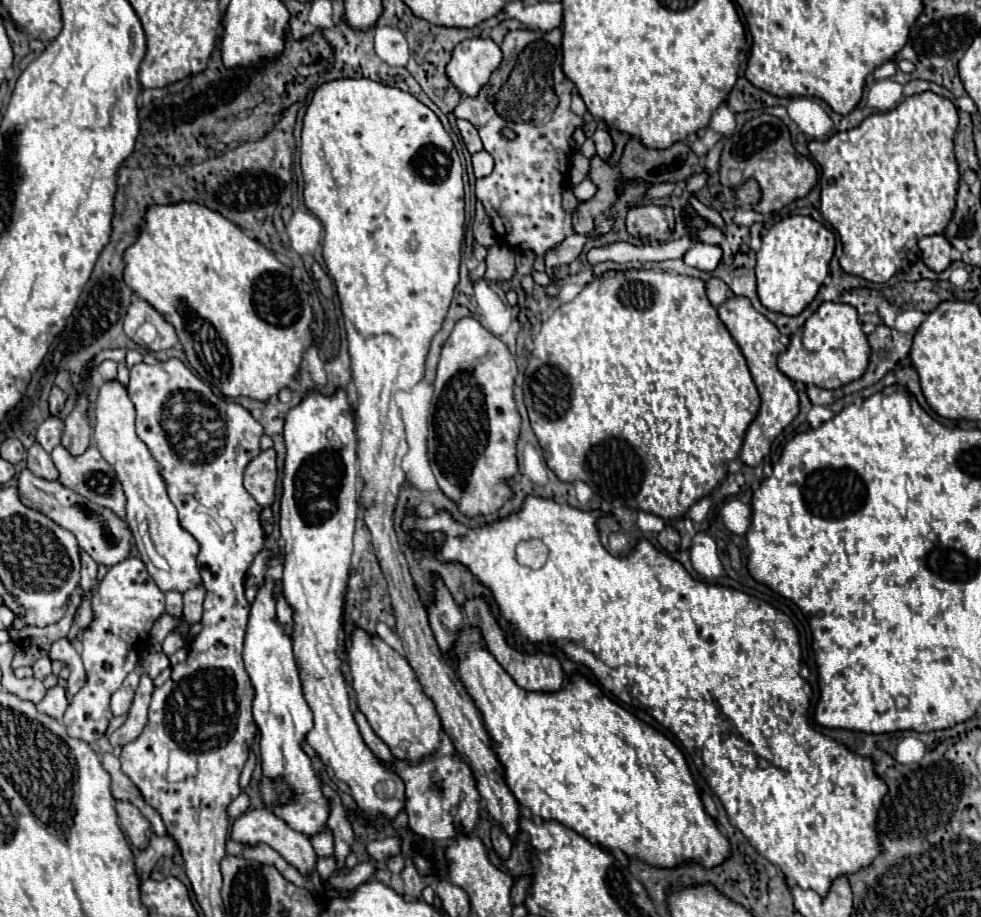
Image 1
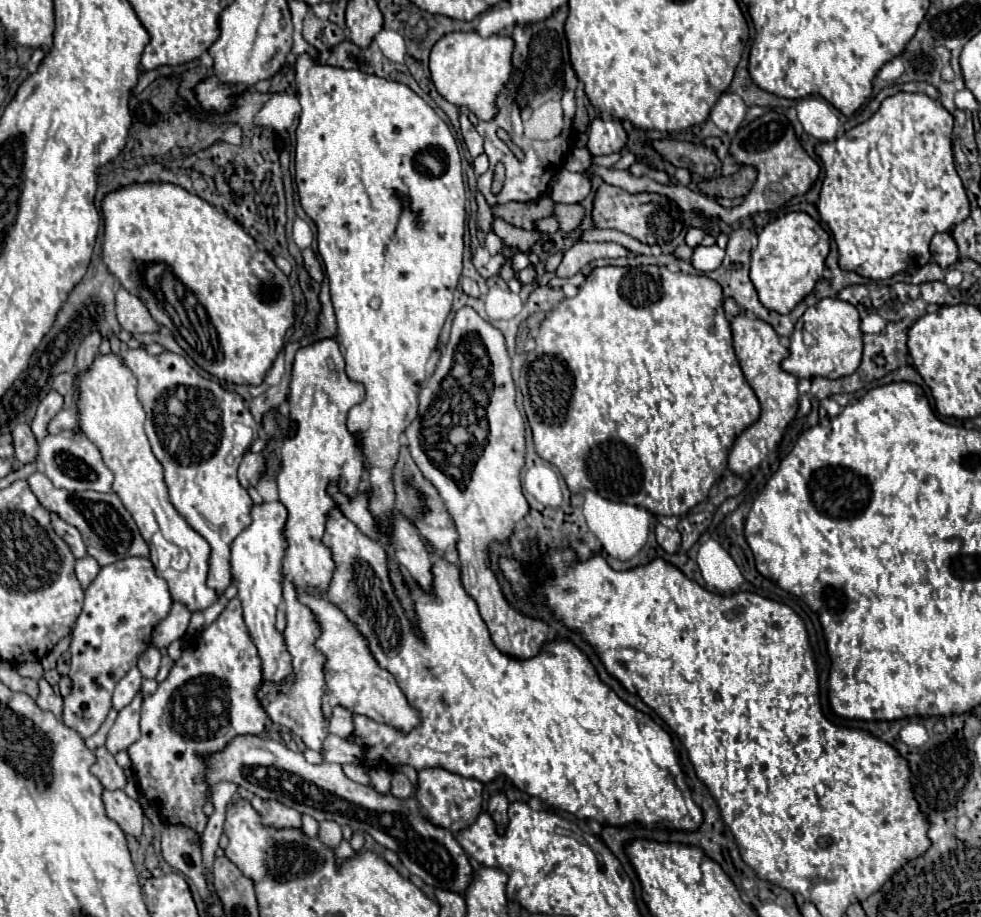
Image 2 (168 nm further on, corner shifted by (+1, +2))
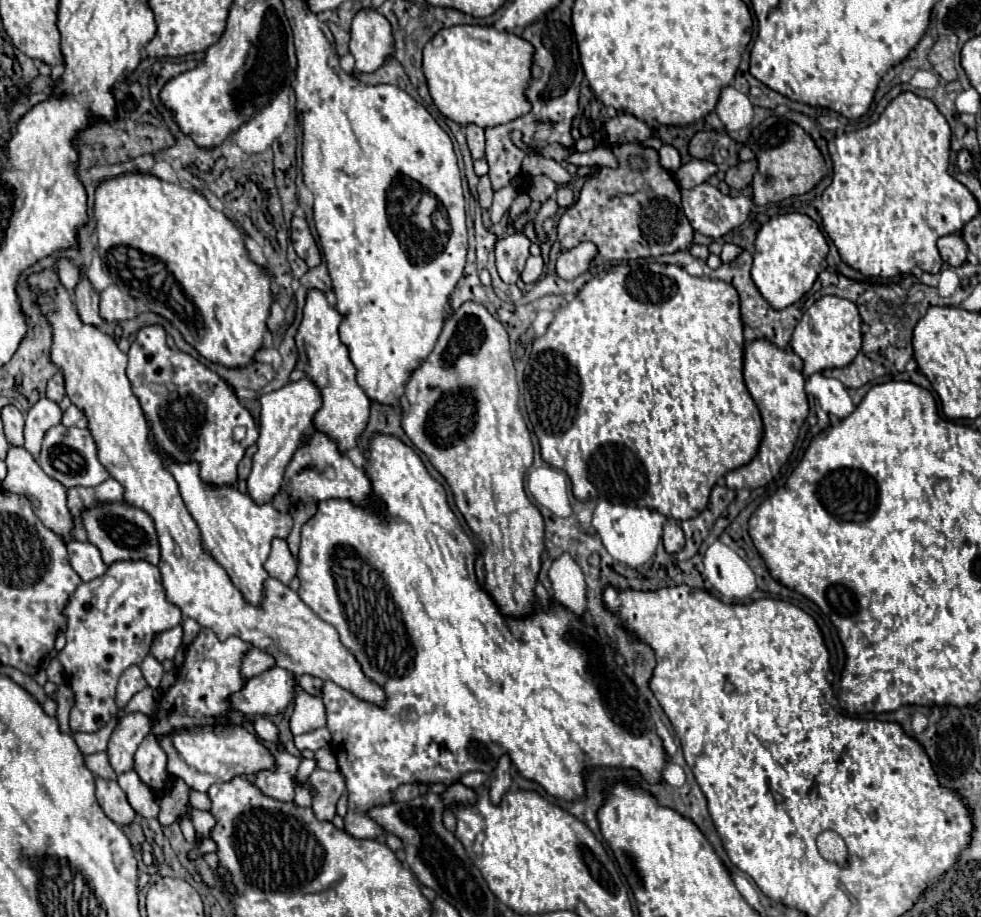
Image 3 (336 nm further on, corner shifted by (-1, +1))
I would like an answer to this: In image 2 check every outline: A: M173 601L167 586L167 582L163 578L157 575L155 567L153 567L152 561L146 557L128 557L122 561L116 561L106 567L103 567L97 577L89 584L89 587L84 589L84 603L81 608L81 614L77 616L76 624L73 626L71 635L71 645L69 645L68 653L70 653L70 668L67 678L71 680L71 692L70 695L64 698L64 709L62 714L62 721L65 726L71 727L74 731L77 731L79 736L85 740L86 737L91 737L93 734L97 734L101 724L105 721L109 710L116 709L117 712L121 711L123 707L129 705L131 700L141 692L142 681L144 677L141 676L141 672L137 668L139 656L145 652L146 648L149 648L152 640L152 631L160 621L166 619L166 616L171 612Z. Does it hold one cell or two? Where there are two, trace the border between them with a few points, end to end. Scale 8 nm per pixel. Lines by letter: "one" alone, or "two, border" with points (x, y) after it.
A: two, border (136, 666), (133, 666), (116, 683), (111, 694), (112, 707)

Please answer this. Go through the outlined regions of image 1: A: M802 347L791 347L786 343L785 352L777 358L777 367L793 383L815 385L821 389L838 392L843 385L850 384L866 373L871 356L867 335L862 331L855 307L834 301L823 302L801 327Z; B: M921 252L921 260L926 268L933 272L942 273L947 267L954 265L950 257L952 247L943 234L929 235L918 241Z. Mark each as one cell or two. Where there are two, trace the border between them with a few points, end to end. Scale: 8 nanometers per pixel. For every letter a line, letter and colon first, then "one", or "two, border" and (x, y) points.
A: one
B: one

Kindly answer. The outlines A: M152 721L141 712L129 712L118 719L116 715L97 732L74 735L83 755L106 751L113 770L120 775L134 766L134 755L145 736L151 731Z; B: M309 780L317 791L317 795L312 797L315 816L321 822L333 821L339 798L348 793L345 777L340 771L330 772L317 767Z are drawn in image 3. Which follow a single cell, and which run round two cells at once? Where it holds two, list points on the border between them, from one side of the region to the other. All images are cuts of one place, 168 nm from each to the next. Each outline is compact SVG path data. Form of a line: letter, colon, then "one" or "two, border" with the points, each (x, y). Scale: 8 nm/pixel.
A: two, border (118, 719), (108, 737), (106, 750)
B: one

